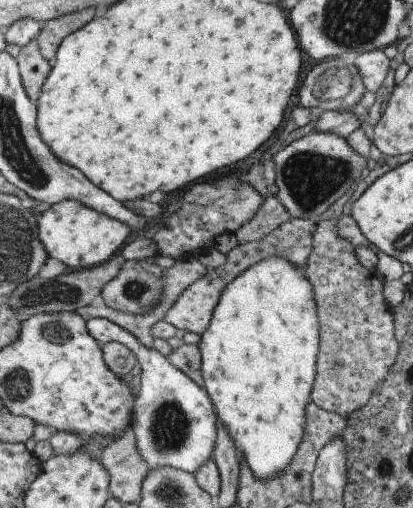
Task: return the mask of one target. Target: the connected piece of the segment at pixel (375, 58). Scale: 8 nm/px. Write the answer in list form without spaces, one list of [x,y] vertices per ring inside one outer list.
[[[376,50],[367,53],[359,53],[353,64],[359,68],[363,84],[366,88],[364,91],[364,100],[360,100],[360,104],[362,107],[368,109],[374,102],[375,92],[378,92],[380,84],[382,84],[382,82],[386,80],[386,76],[388,76],[388,70],[390,70],[390,58],[388,58],[382,50]]]

